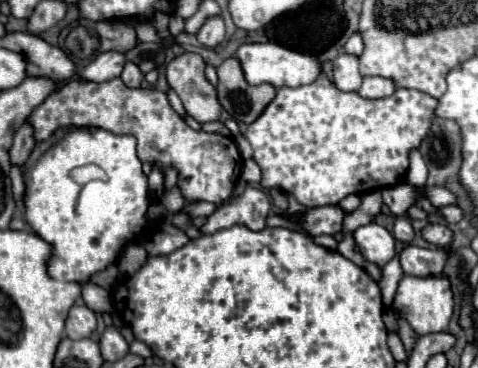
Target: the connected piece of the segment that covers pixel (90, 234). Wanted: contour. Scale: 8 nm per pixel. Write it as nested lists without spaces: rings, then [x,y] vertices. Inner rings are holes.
[[[58,129],[48,141],[42,141],[34,147],[28,163],[22,169],[26,193],[26,221],[28,225],[54,247],[54,257],[48,261],[48,273],[52,279],[58,281],[88,281],[90,275],[96,271],[106,269],[118,259],[120,249],[130,239],[140,237],[148,229],[148,221],[144,213],[148,209],[148,183],[146,175],[142,173],[142,163],[136,157],[136,139],[130,135],[114,135],[104,129]],[[82,165],[98,165],[106,171],[106,181],[94,181],[92,187],[92,207],[88,205],[88,197],[84,199],[84,187],[80,187],[72,177],[70,171]]]

